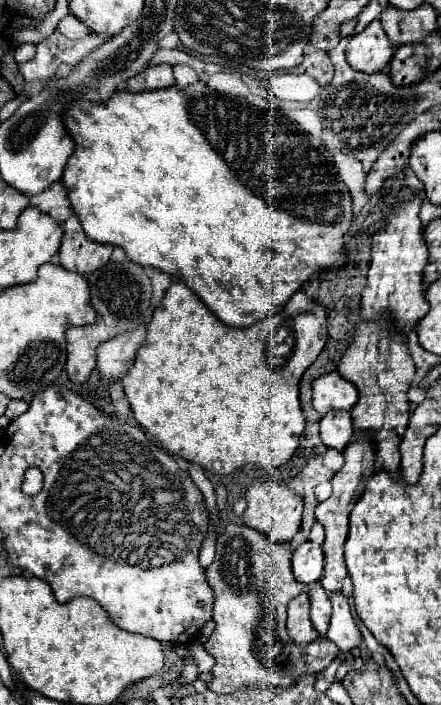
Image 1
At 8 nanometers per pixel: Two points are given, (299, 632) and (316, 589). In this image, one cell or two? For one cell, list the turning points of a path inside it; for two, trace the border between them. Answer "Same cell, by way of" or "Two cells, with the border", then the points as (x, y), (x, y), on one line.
Two cells, with the border (307, 592), (310, 604), (309, 616), (312, 620), (312, 623), (314, 624), (314, 629), (316, 629), (320, 637)

